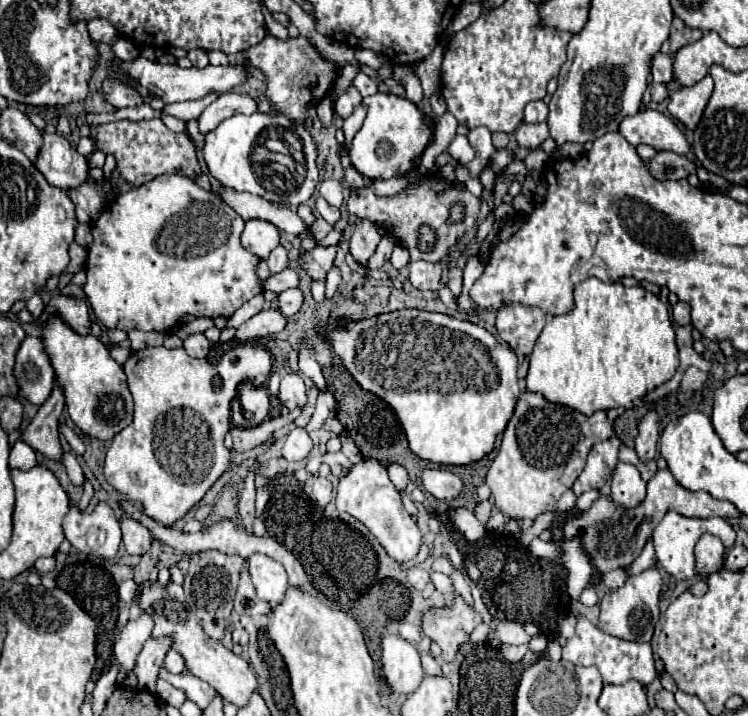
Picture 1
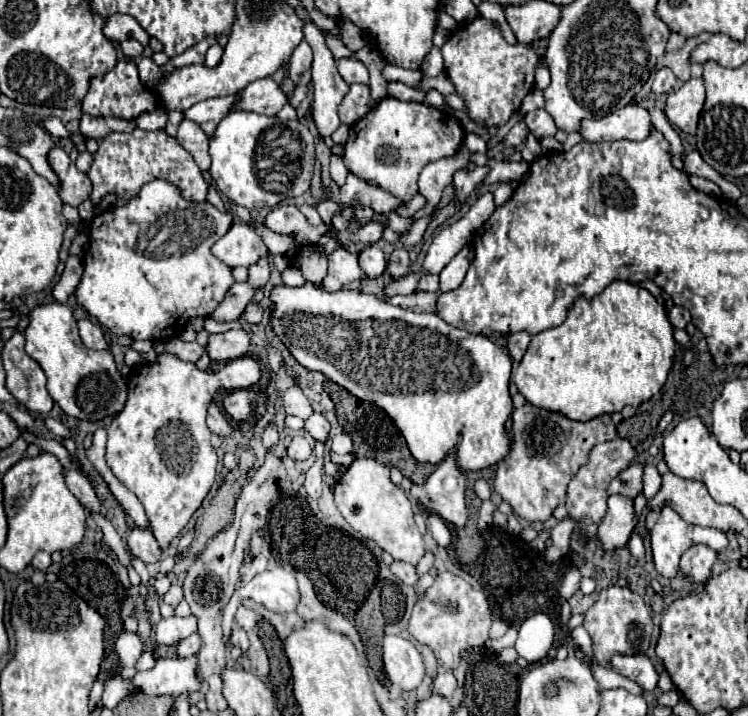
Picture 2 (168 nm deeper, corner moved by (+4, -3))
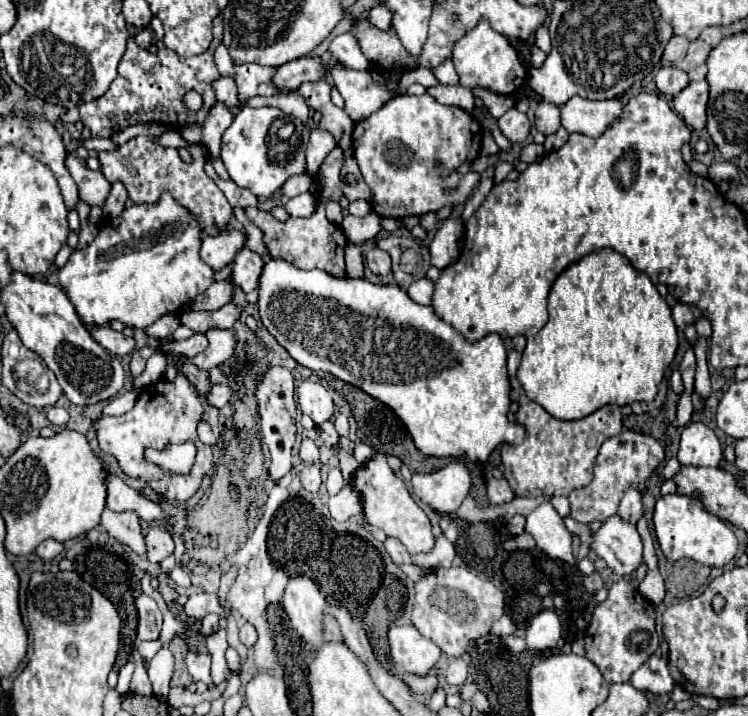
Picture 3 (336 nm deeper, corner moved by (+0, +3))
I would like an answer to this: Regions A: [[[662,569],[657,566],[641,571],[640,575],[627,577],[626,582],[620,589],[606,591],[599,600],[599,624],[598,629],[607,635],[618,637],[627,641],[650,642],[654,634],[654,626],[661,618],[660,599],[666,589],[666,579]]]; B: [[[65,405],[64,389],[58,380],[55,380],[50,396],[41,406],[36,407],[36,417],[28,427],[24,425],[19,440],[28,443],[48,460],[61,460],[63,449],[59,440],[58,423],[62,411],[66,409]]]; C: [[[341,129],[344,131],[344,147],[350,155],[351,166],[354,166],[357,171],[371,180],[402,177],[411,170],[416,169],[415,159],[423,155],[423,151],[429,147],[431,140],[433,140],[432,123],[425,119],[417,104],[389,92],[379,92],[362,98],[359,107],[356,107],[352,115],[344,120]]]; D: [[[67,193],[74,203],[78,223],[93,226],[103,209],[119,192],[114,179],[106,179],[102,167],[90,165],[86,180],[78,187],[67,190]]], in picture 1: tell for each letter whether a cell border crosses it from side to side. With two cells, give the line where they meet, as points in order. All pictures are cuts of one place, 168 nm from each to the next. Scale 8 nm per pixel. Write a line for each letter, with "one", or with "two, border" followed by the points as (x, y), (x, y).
A: one
B: one
C: two, border (360, 104), (366, 109), (365, 116), (361, 126), (351, 140), (348, 150)
D: one

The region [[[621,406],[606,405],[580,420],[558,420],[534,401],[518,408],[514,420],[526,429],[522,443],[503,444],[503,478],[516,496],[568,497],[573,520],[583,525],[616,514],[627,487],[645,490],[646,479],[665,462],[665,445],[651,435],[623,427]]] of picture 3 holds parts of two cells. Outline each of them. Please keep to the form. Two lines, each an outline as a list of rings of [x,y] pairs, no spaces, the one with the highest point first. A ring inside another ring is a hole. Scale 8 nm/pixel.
[[[534,401],[518,408],[514,420],[526,429],[522,443],[503,444],[503,478],[516,496],[564,496],[591,481],[600,447],[605,440],[622,432],[621,406],[606,405],[580,420],[558,420]]]
[[[622,429],[620,434],[602,443],[594,465],[593,477],[588,485],[575,488],[567,496],[571,506],[571,518],[583,525],[593,521],[604,522],[610,515],[617,513],[627,487],[637,487],[641,492],[645,490],[646,479],[665,460],[665,445],[662,440],[659,441],[651,435]]]

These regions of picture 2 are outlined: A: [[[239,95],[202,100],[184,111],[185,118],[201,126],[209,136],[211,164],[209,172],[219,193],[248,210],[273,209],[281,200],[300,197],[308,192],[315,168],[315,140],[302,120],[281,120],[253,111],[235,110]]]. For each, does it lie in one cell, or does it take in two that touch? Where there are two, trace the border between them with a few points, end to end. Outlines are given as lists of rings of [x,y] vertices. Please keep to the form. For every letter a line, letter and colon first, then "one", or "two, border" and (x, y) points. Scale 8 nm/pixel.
A: two, border (233, 108), (217, 124), (211, 137)

